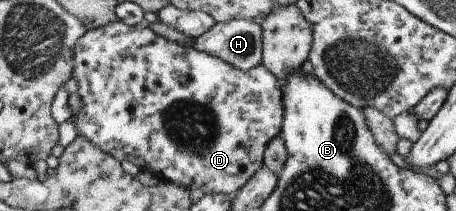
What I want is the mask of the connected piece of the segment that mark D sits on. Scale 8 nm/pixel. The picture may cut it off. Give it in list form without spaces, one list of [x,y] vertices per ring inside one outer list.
[[[114,20],[107,25],[86,30],[73,47],[72,63],[73,70],[71,77],[77,82],[77,94],[81,99],[81,109],[72,115],[71,122],[75,127],[77,135],[85,137],[93,147],[97,147],[102,153],[113,157],[117,162],[124,160],[133,163],[140,170],[149,167],[149,173],[153,173],[158,179],[169,181],[177,187],[183,187],[188,191],[201,189],[205,193],[223,193],[229,195],[238,191],[253,173],[260,169],[263,151],[273,137],[280,136],[280,128],[283,117],[281,102],[282,85],[269,71],[266,71],[260,64],[247,71],[235,69],[224,63],[219,57],[207,55],[207,53],[196,51],[192,46],[181,47],[177,43],[167,41],[162,36],[155,35],[147,25],[125,26],[121,21]]]

